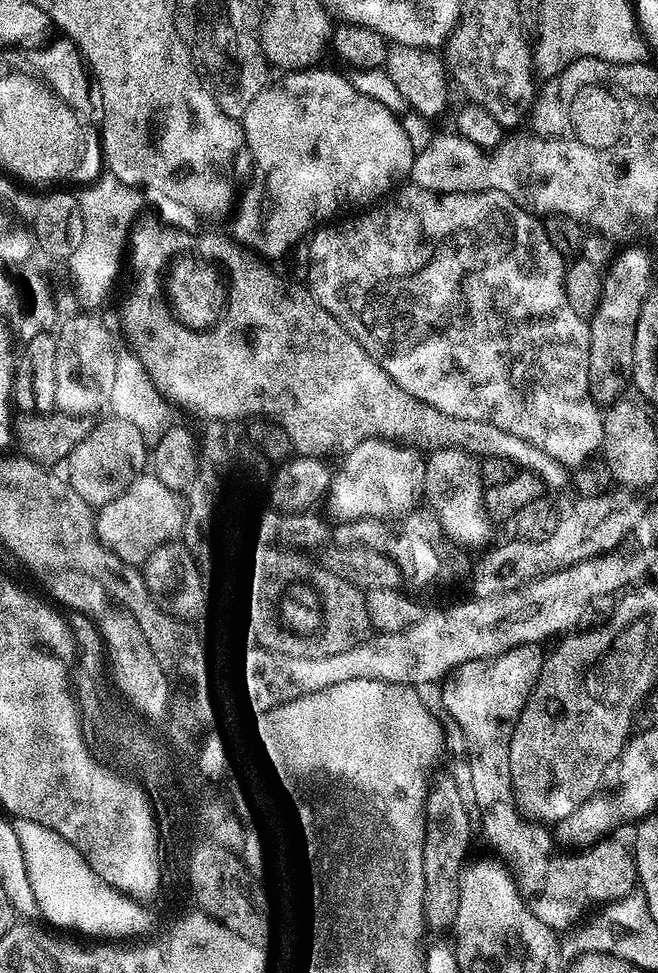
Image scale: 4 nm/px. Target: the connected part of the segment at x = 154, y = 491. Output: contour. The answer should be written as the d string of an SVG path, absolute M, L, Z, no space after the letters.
M155 474L139 476L114 502L95 513L96 536L115 559L117 556L124 564L143 565L153 550L183 533L184 506L181 493L162 486Z

